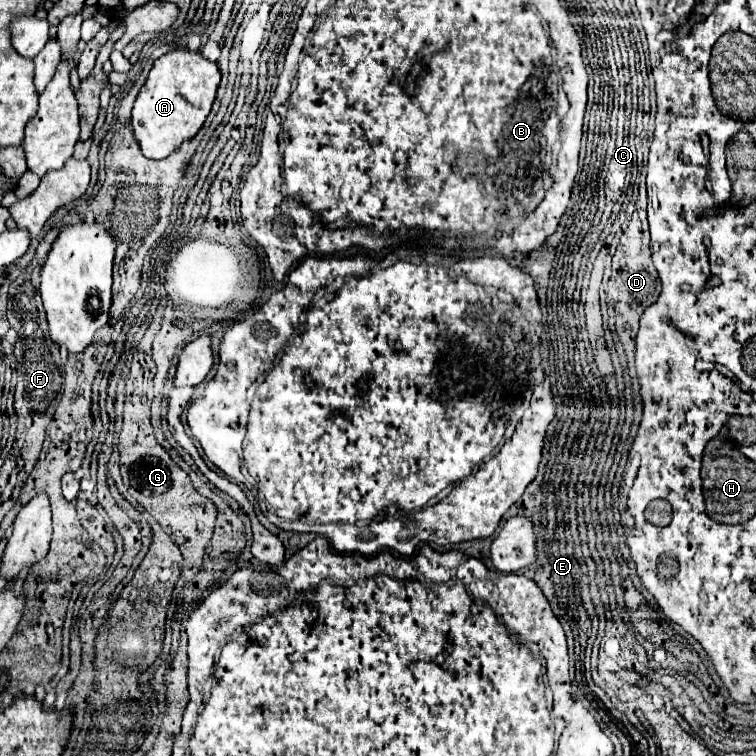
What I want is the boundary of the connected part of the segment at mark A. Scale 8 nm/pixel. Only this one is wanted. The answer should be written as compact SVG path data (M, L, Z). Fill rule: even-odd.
M175 48L155 60L137 100L133 106L131 126L135 138L147 158L167 158L175 152L183 140L191 140L203 126L211 112L221 72L217 62L191 52L187 48Z

